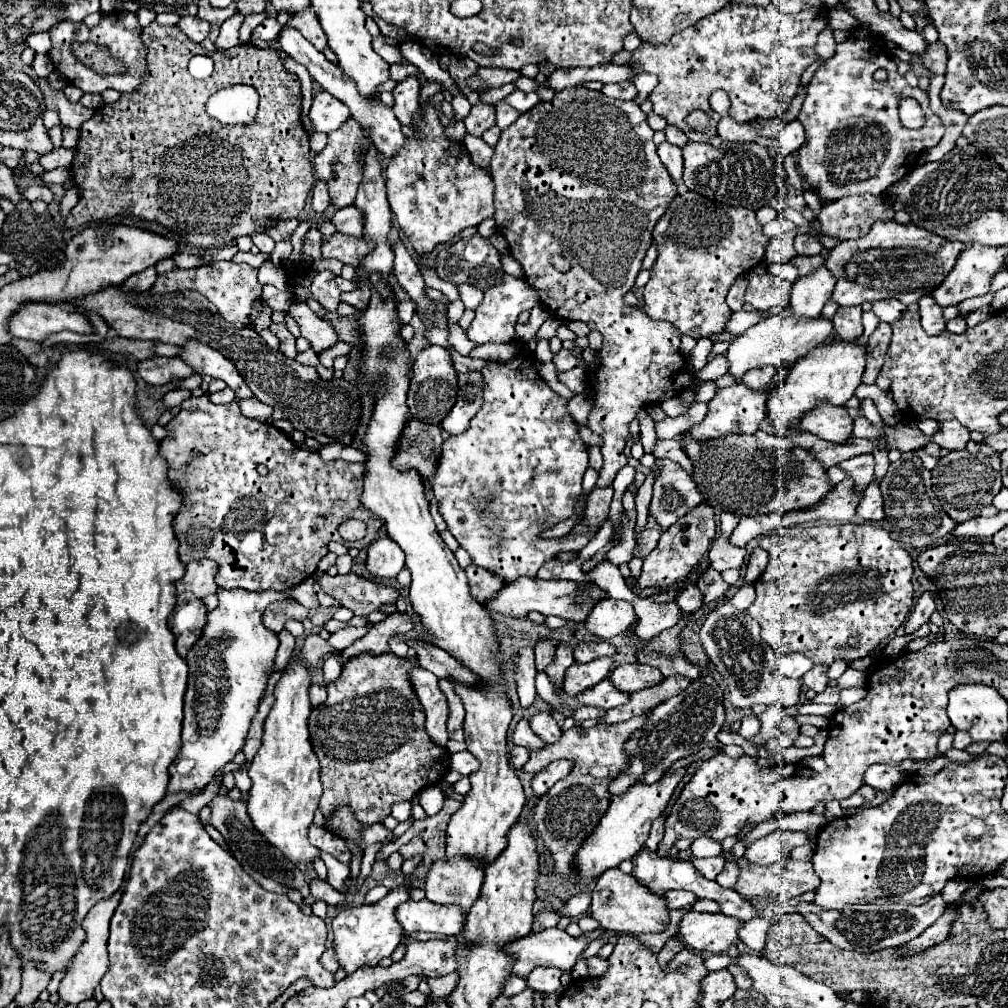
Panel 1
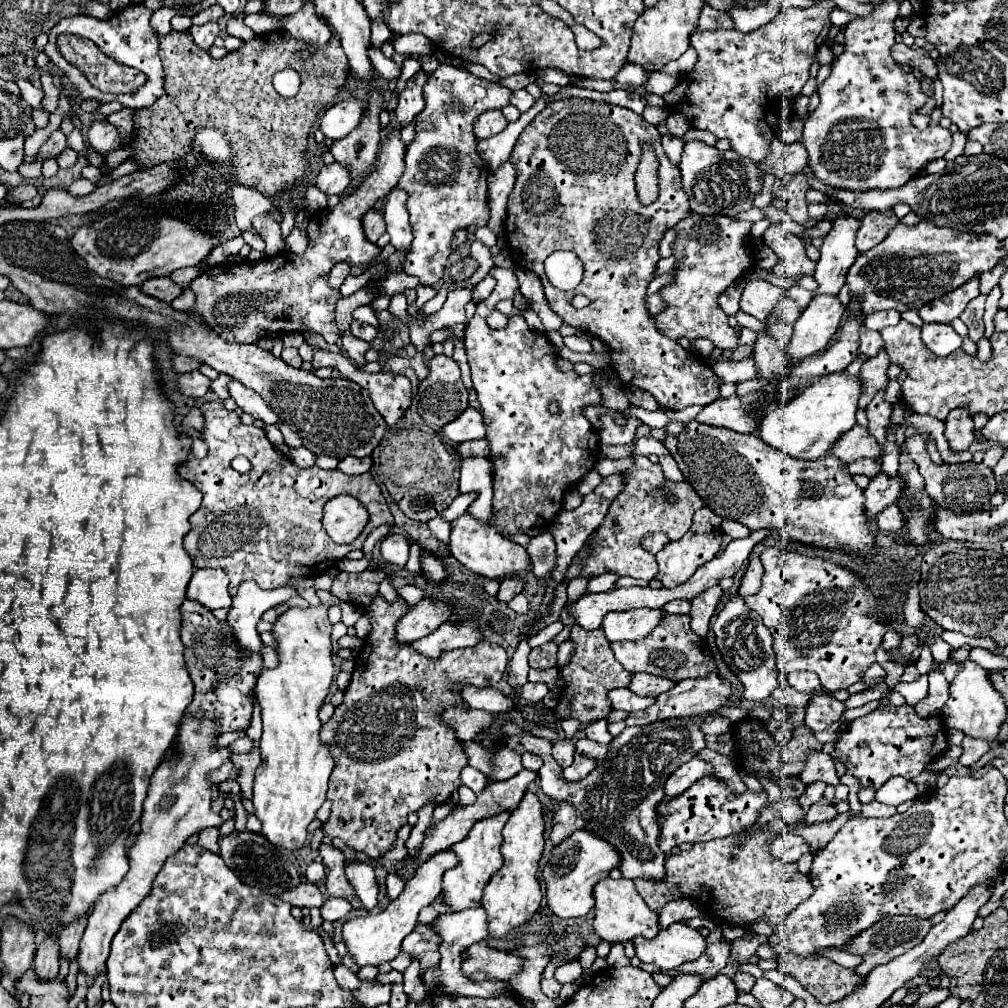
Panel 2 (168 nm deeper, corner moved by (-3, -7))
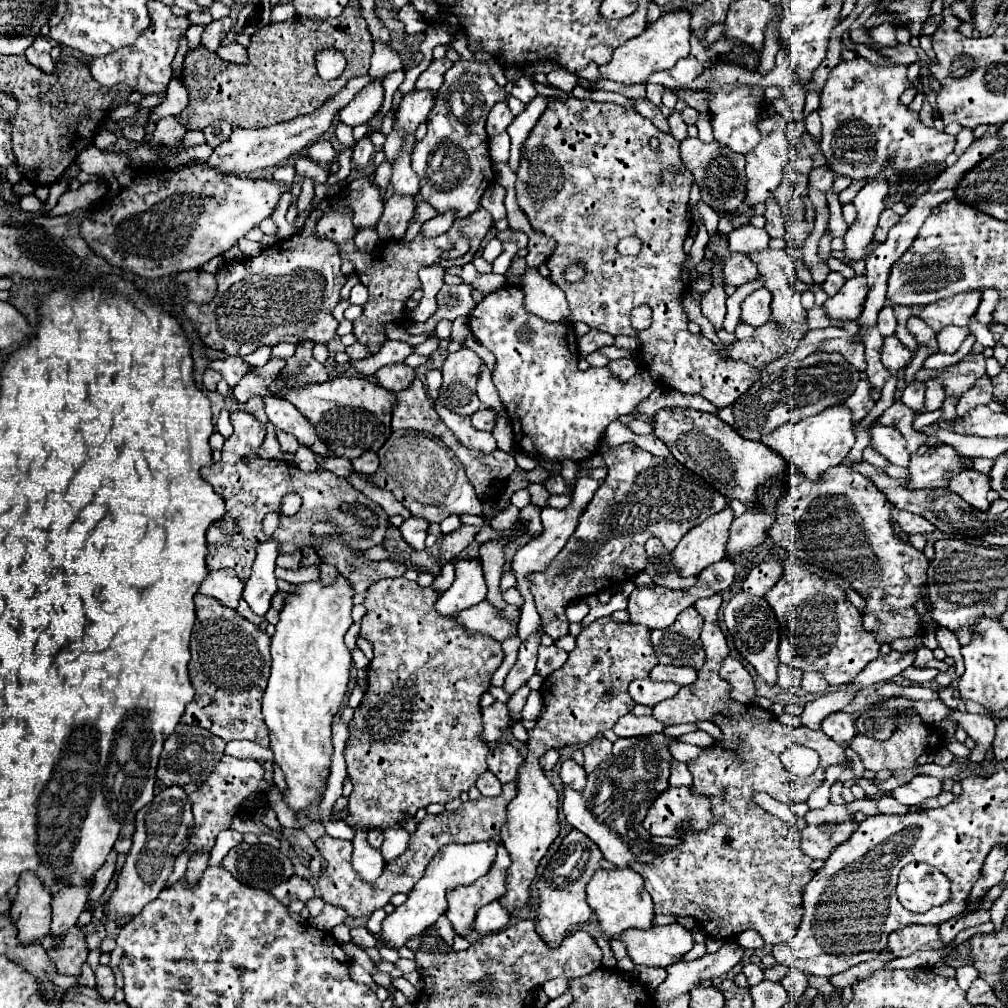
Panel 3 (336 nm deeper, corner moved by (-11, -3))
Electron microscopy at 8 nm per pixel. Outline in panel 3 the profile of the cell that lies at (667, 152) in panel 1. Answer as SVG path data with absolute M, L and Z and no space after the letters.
M674 112L670 118L668 118L668 124L670 124L670 136L678 142L682 142L686 138L686 124L684 120L680 118L678 112Z

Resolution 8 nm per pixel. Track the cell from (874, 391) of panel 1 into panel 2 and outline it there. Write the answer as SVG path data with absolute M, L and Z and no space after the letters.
M925 437L923 439L905 439L905 445L910 457L918 464L920 474L924 478L926 490L928 494L934 498L934 502L942 508L960 508L960 512L976 512L980 510L988 498L996 492L996 482L992 478L992 470L984 464L974 464L974 462L966 462L966 464L934 464L928 456L925 447Z

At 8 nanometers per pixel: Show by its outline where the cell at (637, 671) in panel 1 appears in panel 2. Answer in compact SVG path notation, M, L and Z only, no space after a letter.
M636 672L630 682L630 690L640 696L658 696L674 686L676 686L676 682L672 682L668 678L654 676L654 674L646 674L646 672Z

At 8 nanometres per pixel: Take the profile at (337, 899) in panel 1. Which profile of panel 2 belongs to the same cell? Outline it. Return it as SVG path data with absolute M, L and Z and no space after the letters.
M302 882L300 886L286 890L284 894L280 894L280 898L290 906L298 906L298 908L320 908L324 902L324 896L318 890L318 886L310 882Z

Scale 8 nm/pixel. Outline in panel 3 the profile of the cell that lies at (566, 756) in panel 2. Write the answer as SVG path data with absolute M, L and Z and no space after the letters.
M568 758L560 766L560 778L564 784L572 786L574 790L582 790L584 782L586 782L586 772L580 764L576 764L572 758Z

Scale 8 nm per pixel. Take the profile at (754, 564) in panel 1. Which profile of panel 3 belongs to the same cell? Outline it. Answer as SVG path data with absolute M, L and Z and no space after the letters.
M768 560L768 562L762 562L762 564L756 564L748 578L744 580L742 588L750 594L756 594L756 596L764 596L778 580L782 572L782 564L778 560Z

